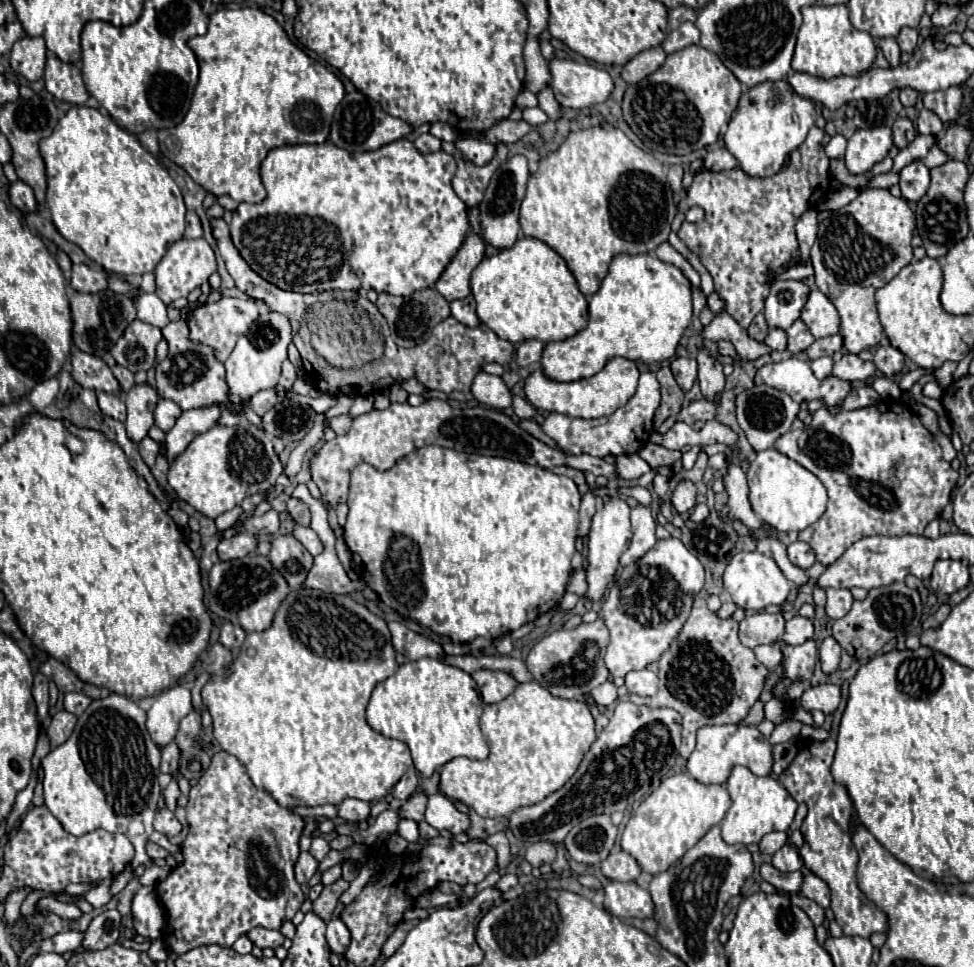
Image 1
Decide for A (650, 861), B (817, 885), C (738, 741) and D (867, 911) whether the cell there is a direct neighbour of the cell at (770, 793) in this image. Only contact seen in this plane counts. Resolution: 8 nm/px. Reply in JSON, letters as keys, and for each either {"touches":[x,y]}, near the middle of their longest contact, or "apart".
{"A":{"touches":[730,804]},"B":"apart","C":{"touches":[748,769]},"D":{"touches":[786,790]}}

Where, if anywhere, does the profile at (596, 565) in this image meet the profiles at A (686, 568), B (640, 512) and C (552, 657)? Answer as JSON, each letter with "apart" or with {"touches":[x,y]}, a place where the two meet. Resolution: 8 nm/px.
{"A":{"touches":[609,585]},"B":{"touches":[629,539]},"C":"apart"}

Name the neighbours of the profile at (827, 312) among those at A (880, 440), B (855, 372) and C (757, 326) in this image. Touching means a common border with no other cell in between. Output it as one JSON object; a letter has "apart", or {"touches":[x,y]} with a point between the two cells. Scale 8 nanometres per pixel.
{"A":"apart","B":"apart","C":"apart"}

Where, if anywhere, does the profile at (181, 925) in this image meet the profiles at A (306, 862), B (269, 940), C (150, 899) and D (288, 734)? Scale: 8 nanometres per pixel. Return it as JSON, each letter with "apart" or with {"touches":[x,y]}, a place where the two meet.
{"A":{"touches":[293,871]},"B":{"touches":[262,927]},"C":{"touches":[163,910]},"D":{"touches":[252,780]}}

